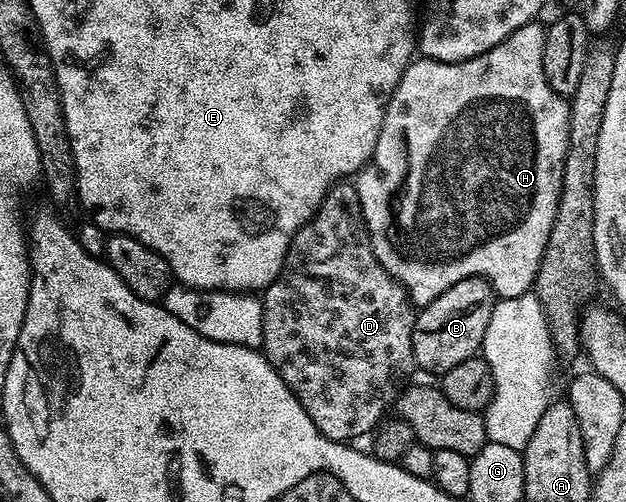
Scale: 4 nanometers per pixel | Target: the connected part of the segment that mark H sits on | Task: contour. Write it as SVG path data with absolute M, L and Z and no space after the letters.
M535 21L524 25L520 29L516 29L516 33L512 33L504 41L500 41L500 45L496 45L492 49L488 49L488 53L480 53L480 57L472 57L463 63L441 63L435 59L425 57L415 58L404 69L404 73L400 77L400 81L396 85L396 89L392 93L392 97L386 106L384 113L384 121L380 125L380 137L376 141L376 149L374 156L370 158L369 163L358 172L356 176L356 186L358 188L358 196L360 197L360 209L362 216L366 222L366 231L370 234L370 244L376 253L376 257L380 261L380 265L393 277L397 283L402 286L407 295L410 296L411 303L415 308L421 309L428 306L432 301L436 301L436 297L440 297L440 293L444 293L444 289L452 289L452 285L456 285L456 281L464 281L465 279L484 279L489 283L490 288L494 290L498 299L511 299L512 297L520 297L527 294L533 288L535 279L538 278L538 270L540 269L540 261L546 252L548 245L548 237L552 233L552 221L556 221L556 205L560 201L560 189L562 188L562 174L564 173L564 157L568 153L568 117L570 116L570 104L563 96L558 95L550 88L548 81L544 77L544 41L546 40L546 27L541 22Z

